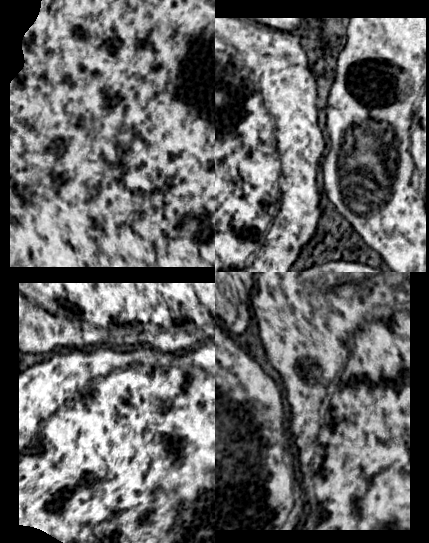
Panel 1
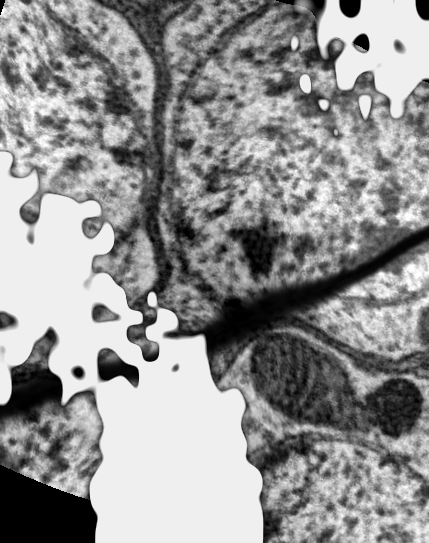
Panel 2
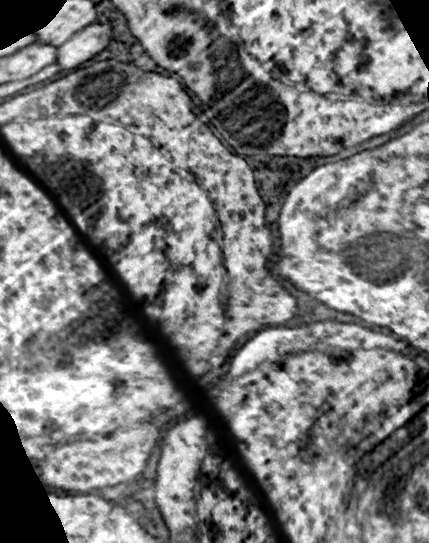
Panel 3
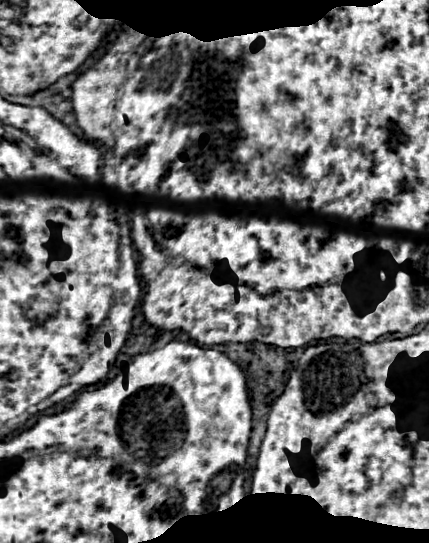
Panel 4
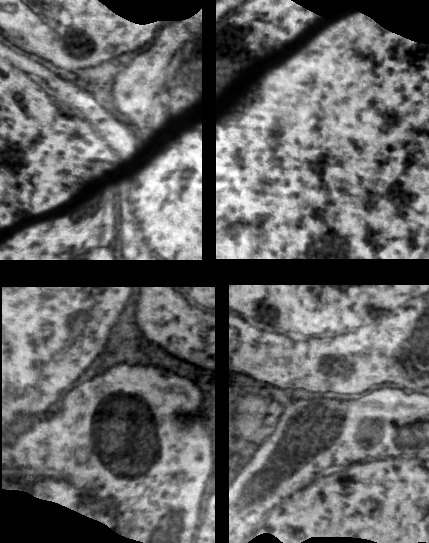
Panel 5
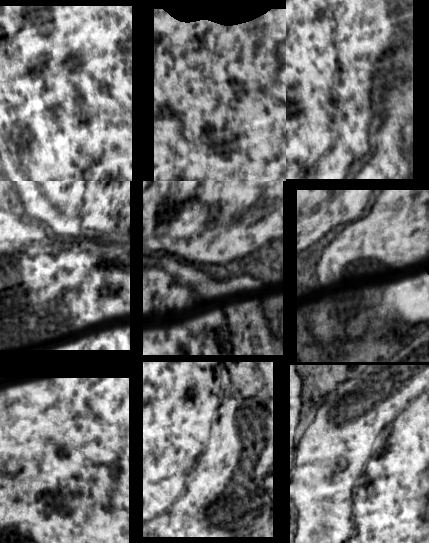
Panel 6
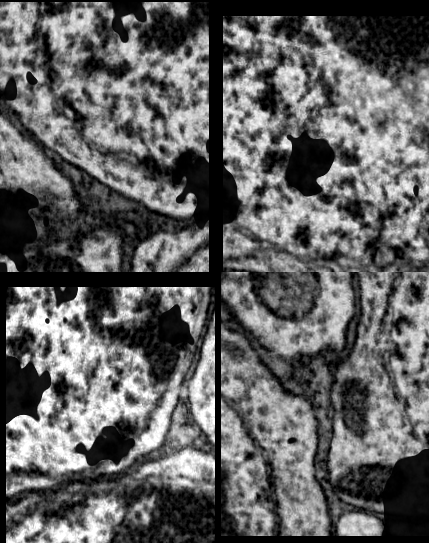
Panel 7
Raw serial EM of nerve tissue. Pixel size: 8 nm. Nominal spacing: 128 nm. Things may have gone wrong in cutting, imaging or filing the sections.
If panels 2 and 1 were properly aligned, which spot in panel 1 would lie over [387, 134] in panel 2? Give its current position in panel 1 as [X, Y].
[91, 101]

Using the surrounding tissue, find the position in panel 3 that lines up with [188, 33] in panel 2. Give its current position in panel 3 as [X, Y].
[109, 467]

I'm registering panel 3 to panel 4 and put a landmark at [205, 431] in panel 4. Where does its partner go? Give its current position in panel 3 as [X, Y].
[364, 198]

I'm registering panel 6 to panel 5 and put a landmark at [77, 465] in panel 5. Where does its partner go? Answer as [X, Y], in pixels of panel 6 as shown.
[406, 234]

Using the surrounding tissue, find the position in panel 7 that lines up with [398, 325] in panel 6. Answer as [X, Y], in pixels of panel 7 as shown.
[232, 293]

